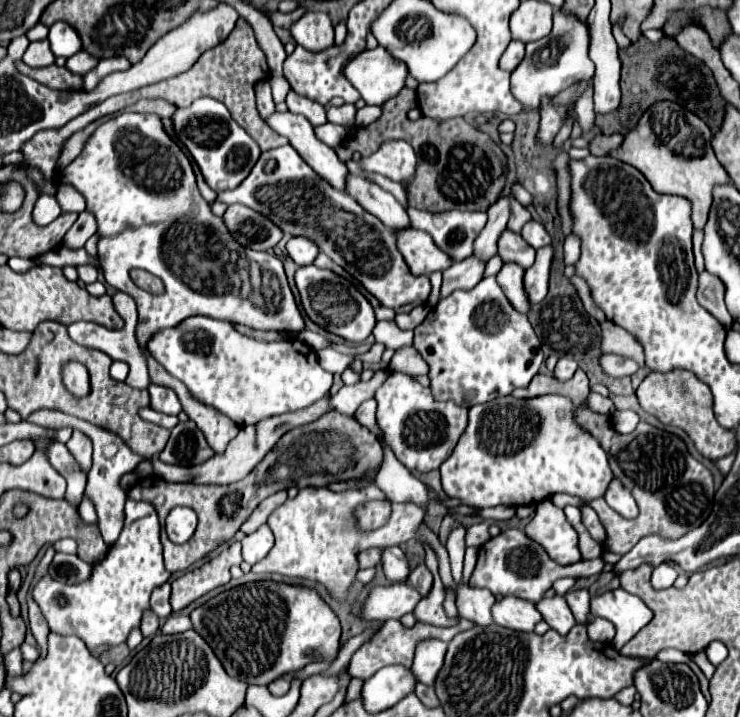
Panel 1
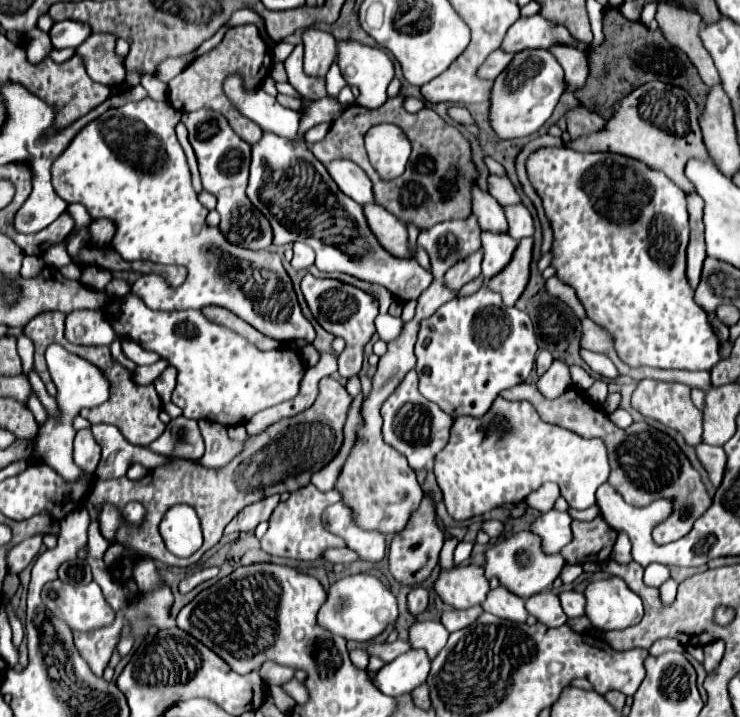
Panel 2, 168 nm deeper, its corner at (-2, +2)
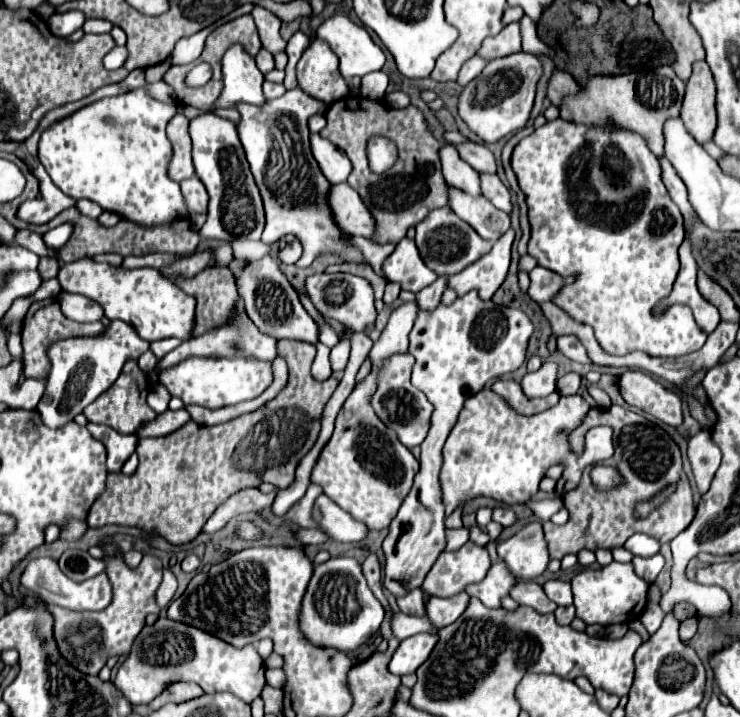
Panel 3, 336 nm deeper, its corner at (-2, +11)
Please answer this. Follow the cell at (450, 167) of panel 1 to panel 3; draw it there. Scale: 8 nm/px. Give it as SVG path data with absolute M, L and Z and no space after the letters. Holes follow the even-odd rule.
M350 96L334 102L326 112L326 128L320 132L322 138L336 144L348 154L354 164L348 184L356 188L362 200L372 208L376 216L380 236L374 242L400 242L406 238L408 228L420 224L432 210L448 206L448 184L442 178L440 164L440 142L434 132L428 128L428 122L420 108L392 108L382 100L372 100L364 96ZM372 134L382 134L398 144L400 158L394 168L384 174L374 174L368 170L366 160L366 140Z

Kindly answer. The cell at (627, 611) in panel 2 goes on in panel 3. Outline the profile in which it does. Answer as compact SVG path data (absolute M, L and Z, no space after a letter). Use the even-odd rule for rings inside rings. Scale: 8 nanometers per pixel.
M612 562L600 570L586 568L572 580L572 592L574 592L574 606L576 616L582 618L586 624L600 624L610 626L618 622L634 622L640 618L648 604L648 582L644 582L640 576L636 576L632 562Z

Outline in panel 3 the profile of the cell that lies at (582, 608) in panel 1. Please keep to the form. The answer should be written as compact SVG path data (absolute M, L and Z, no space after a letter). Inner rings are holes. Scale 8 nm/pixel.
M548 580L544 584L544 592L548 594L548 598L552 602L556 602L558 606L570 606L574 602L574 594L572 594L572 588L568 582L562 582L562 580Z

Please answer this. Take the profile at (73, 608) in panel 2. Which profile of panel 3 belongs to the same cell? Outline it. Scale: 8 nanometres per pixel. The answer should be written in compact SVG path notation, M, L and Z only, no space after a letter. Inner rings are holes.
M52 558L30 560L24 574L22 574L22 586L32 590L32 592L38 592L48 604L56 604L56 606L76 610L76 612L104 610L112 600L110 582L108 582L106 574L98 574L98 576L94 576L90 580L84 580L84 582L74 582L60 570L58 562L52 560Z

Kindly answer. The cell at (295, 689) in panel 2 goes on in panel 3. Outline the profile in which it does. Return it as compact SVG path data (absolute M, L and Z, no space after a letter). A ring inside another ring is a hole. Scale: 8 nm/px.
M266 668L266 682L274 688L282 688L284 686L284 680L286 674L280 670L280 668Z

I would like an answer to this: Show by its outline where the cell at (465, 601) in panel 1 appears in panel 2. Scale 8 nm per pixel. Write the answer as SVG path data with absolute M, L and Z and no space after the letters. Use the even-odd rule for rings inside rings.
M454 565L448 571L440 569L434 591L446 605L454 609L468 609L480 605L490 587L482 565Z

